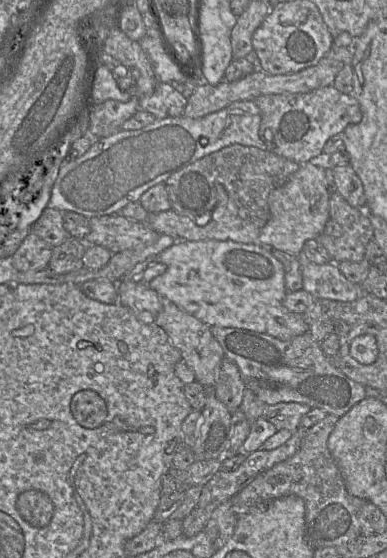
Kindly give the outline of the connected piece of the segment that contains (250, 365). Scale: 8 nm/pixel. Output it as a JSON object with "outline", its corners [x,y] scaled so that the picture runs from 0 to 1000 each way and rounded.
{"outline":[[[545,584],[581,640],[615,658],[636,695],[690,726],[767,720],[822,731],[873,749],[948,711],[943,694],[866,659],[840,642],[827,616],[798,595],[724,609],[705,602],[618,588]]]}

